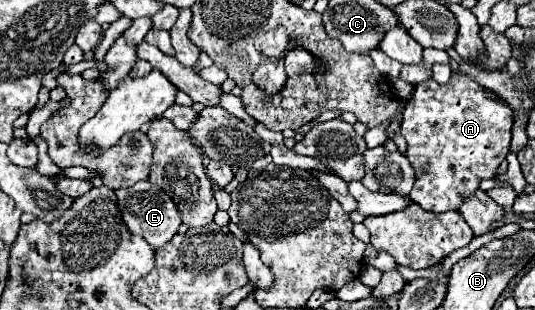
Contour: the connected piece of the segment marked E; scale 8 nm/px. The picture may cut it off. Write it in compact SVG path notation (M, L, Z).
M145 180L145 182L133 184L131 188L115 190L115 196L117 196L117 204L121 204L121 216L129 228L129 232L143 236L155 250L163 248L177 234L177 228L181 226L179 212L173 204L173 200L165 192L161 192L161 188L157 188Z

